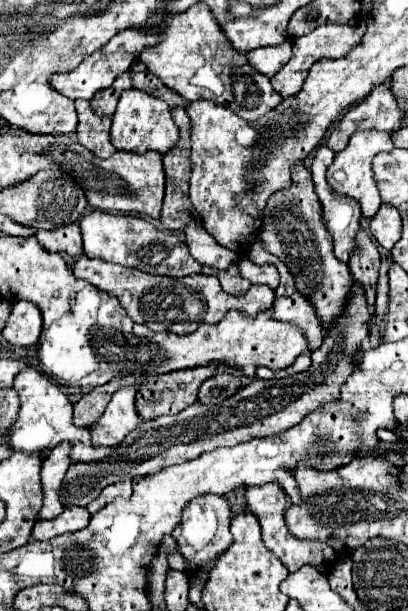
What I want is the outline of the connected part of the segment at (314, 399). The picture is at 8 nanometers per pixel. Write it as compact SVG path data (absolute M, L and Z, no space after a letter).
M354 283L342 313L330 325L326 325L322 345L310 351L312 365L306 373L296 373L284 379L254 379L250 385L242 387L234 397L226 399L220 407L194 403L174 417L156 417L150 421L142 421L138 429L134 429L134 433L124 437L122 445L114 451L114 457L106 457L106 461L70 465L68 471L76 473L76 481L72 481L70 477L62 481L62 503L66 507L86 507L90 501L94 501L94 497L98 497L98 489L104 489L106 485L138 475L158 473L168 465L178 465L182 461L196 459L204 451L232 447L236 443L250 441L252 437L268 437L280 433L282 429L288 429L290 425L296 425L304 419L304 415L318 409L326 401L338 397L340 385L356 367L354 357L362 347L362 339L368 335L370 317L372 315L368 311L366 293L358 283Z

